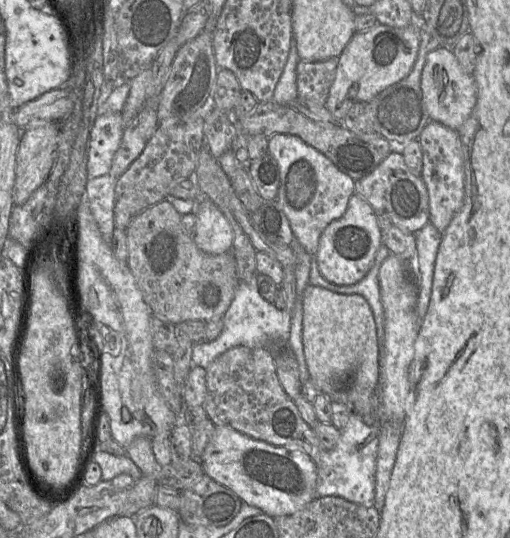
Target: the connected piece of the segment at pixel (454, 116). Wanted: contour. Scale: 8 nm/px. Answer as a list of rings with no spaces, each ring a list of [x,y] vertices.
[[[439,46],[428,53],[421,75],[421,90],[430,120],[453,130],[459,130],[477,102],[477,86],[473,75],[462,68],[453,50],[447,47]]]

